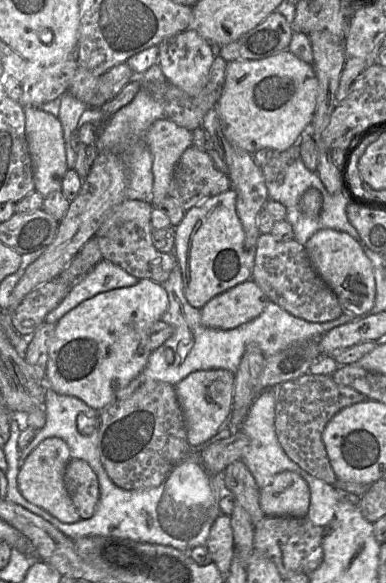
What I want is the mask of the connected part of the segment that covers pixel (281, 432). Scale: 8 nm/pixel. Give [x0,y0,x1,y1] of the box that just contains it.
[275,373,366,486]

